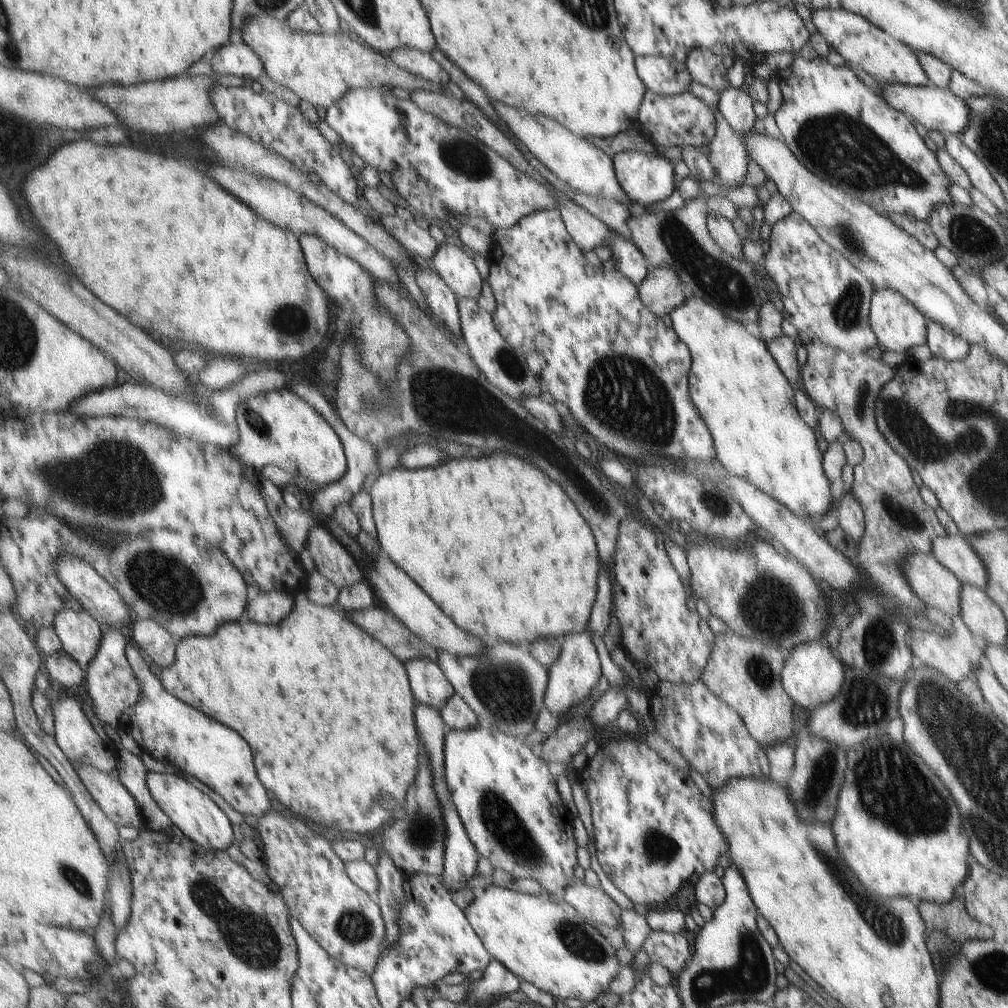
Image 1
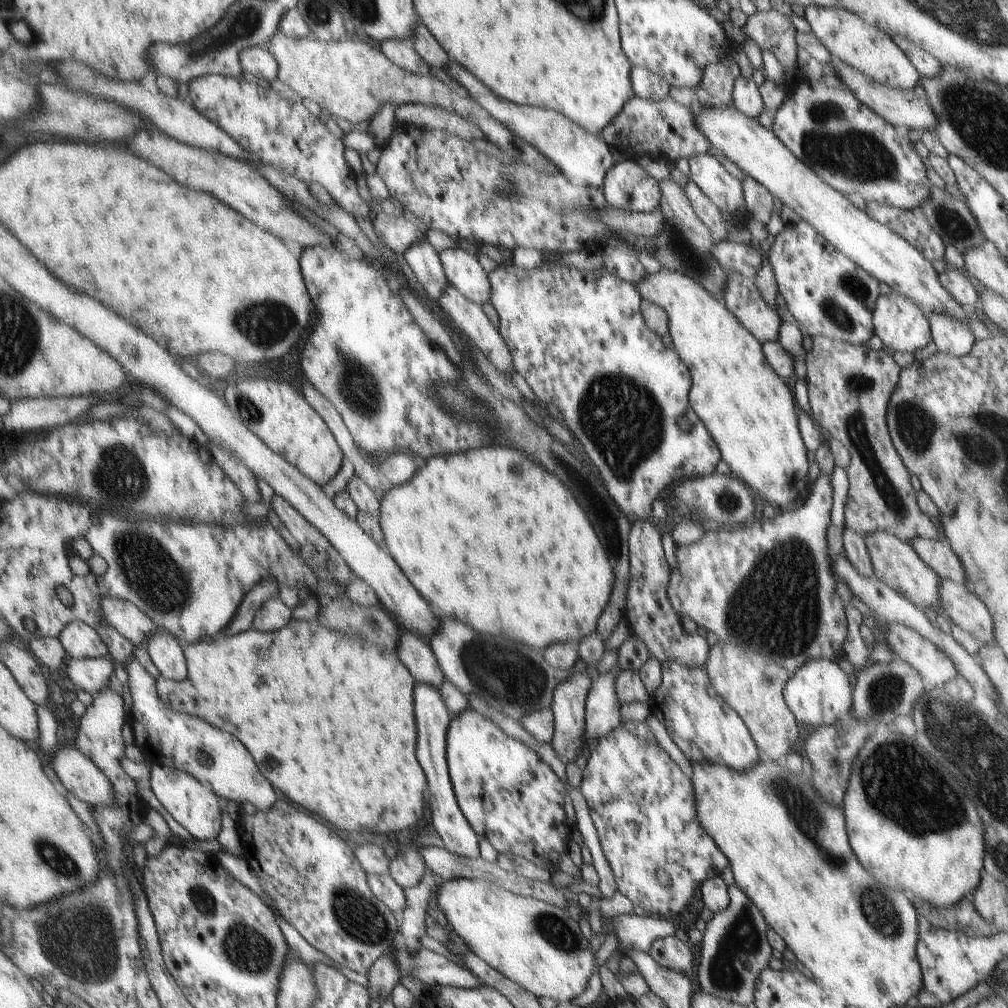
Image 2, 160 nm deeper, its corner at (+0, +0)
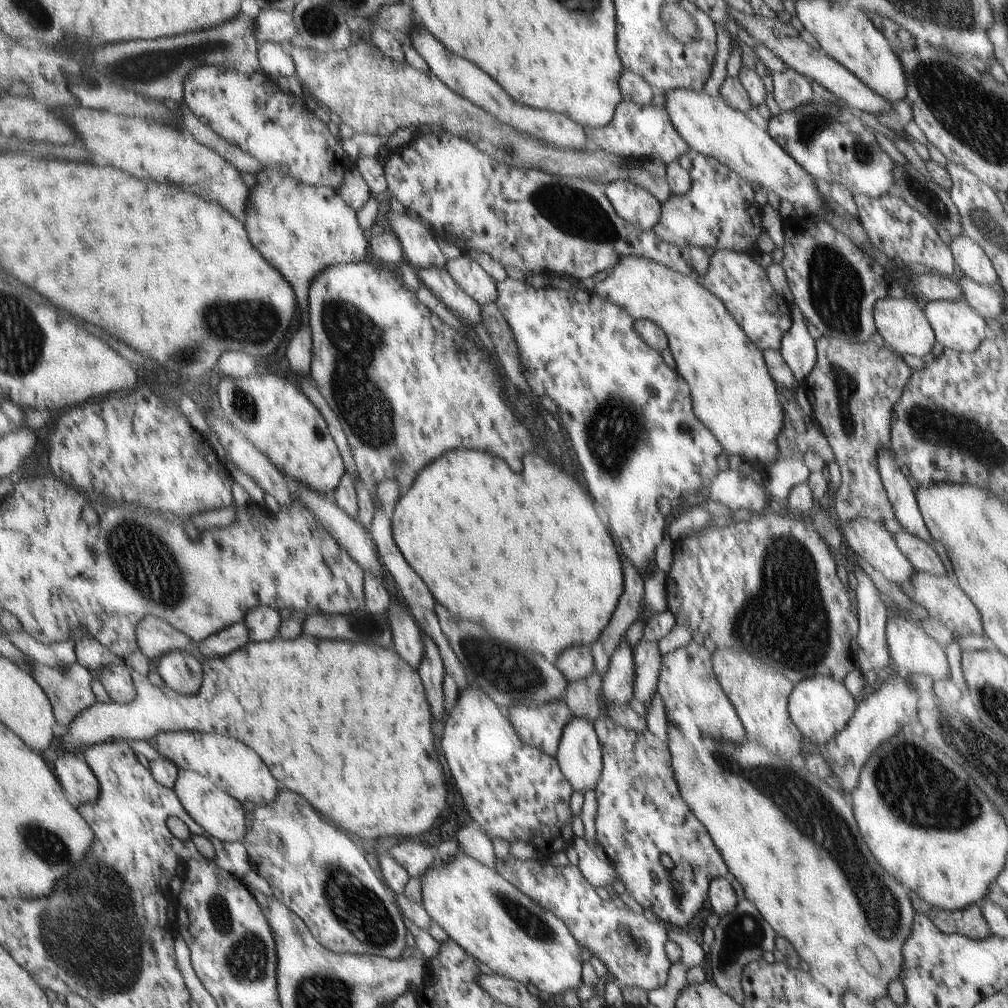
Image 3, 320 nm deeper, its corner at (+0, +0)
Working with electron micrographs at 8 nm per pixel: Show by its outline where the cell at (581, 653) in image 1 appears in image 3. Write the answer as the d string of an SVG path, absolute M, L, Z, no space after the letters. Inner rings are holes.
M576 718L565 727L556 759L576 792L593 789L602 774L602 754L592 724Z

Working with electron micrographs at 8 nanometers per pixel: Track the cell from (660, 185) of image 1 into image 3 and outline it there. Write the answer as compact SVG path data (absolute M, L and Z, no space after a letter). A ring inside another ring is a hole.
M612 181L605 186L604 196L616 213L638 231L649 232L660 220L660 202L629 181Z

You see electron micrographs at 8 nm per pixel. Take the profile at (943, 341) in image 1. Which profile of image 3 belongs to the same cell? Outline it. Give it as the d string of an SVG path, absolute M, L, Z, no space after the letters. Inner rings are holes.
M964 298L925 302L925 312L945 349L955 352L975 350L985 338L985 320L977 316Z

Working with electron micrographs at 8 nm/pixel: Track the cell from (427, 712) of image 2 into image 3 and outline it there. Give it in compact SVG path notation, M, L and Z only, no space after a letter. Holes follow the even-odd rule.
M424 633L426 651L421 666L417 669L421 672L421 678L425 680L425 688L429 688L429 700L433 700L433 714L437 720L447 711L445 707L444 676L446 666L437 643L431 635Z

